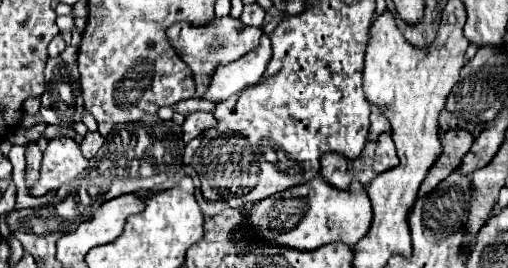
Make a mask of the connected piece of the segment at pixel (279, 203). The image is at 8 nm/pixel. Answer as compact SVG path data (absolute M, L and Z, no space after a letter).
M314 177L304 185L296 185L282 193L266 197L244 215L246 221L242 225L248 225L248 229L254 231L256 239L296 251L314 251L334 241L342 241L354 247L366 235L366 229L370 229L372 221L370 199L366 197L364 187L354 185L354 189L338 193L338 189L330 189L322 177Z

